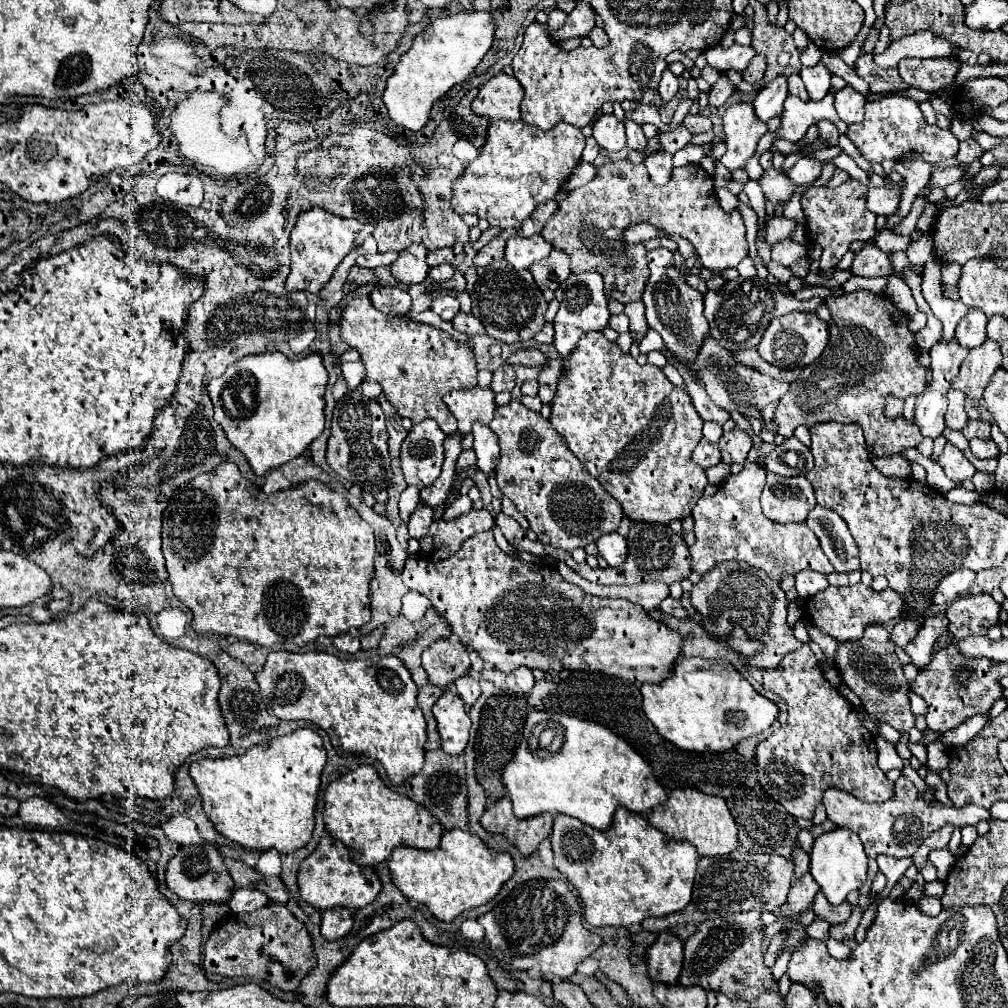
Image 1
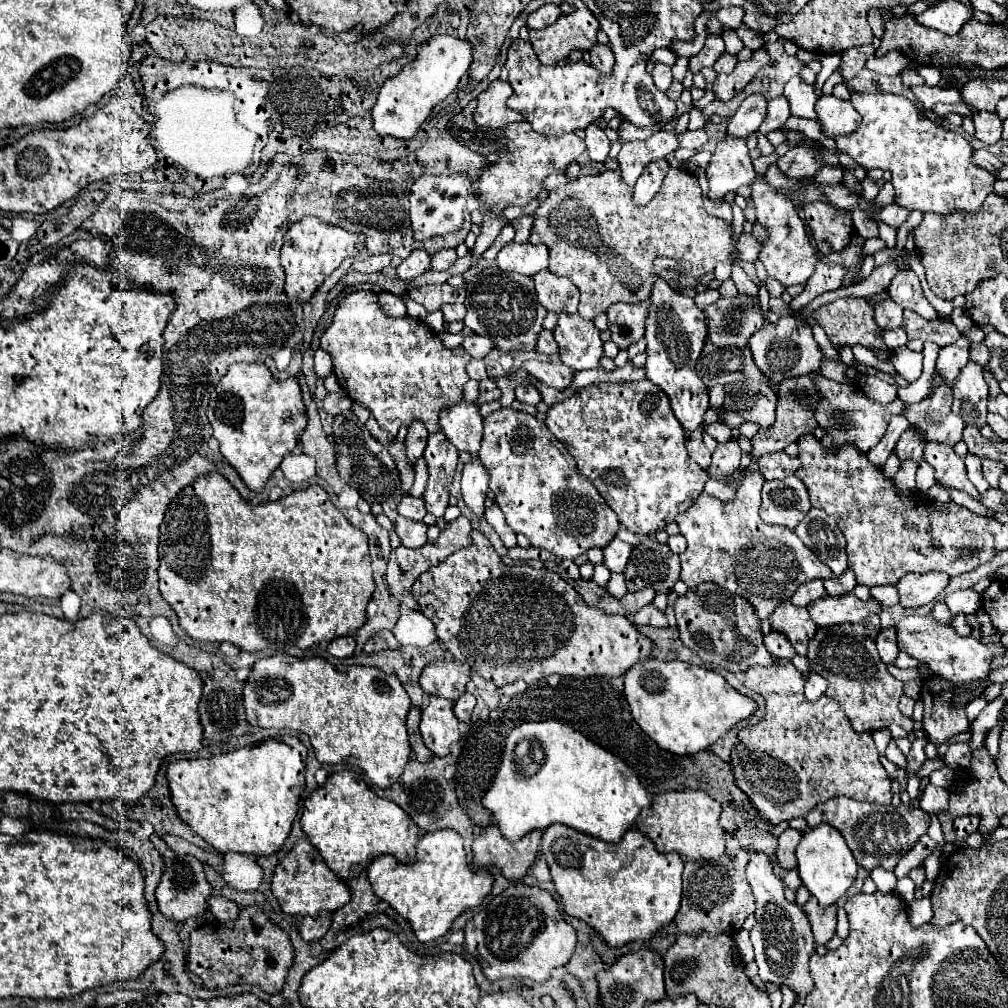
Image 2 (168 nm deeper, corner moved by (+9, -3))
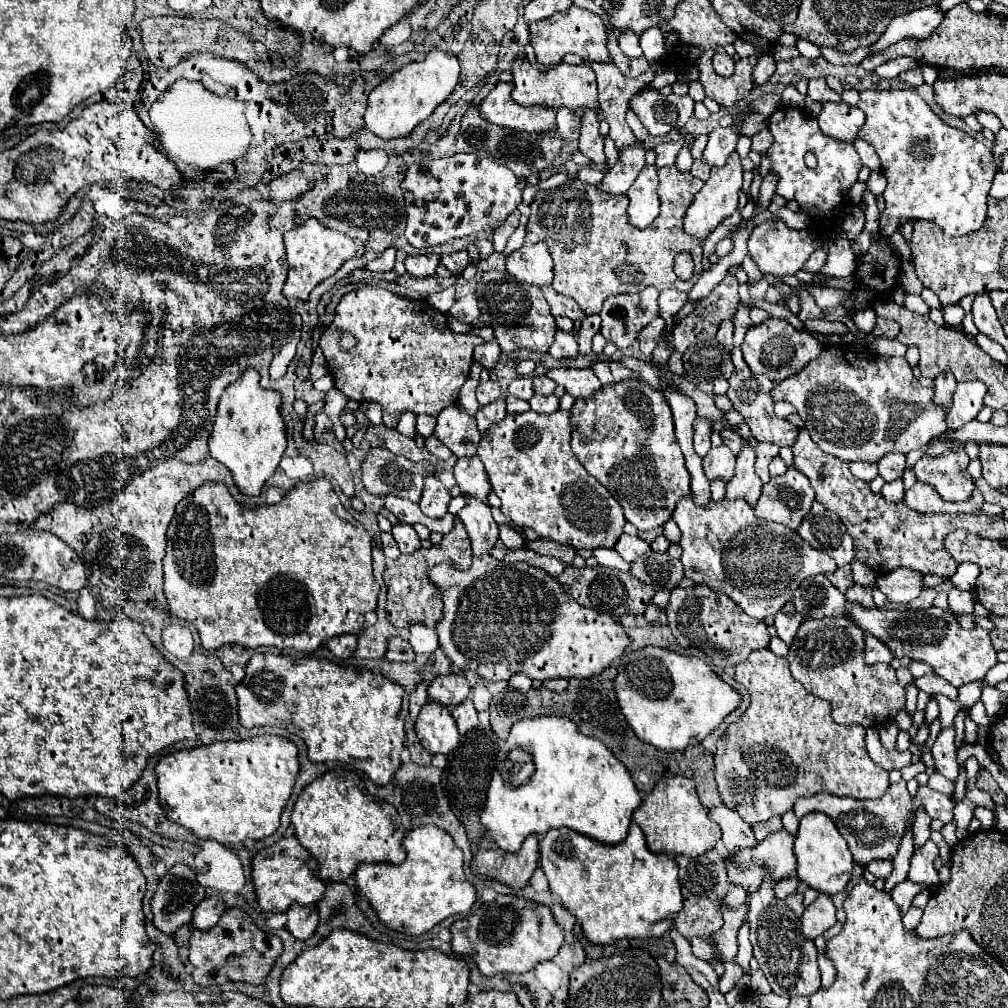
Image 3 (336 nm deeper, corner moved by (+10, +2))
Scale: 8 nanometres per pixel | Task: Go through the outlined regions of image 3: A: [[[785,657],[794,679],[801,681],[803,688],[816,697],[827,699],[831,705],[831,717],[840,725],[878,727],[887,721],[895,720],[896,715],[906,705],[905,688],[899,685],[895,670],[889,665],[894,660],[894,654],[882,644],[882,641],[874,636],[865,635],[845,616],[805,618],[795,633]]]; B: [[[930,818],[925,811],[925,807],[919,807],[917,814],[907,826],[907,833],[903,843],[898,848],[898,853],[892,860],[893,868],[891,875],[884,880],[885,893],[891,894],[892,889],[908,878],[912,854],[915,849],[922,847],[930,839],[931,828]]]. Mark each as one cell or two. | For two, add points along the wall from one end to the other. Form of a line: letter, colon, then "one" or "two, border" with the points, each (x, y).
A: two, border (865, 635), (863, 637), (864, 647), (862, 649), (863, 661), (866, 664), (888, 664)
B: two, border (913, 820), (912, 832), (915, 848)

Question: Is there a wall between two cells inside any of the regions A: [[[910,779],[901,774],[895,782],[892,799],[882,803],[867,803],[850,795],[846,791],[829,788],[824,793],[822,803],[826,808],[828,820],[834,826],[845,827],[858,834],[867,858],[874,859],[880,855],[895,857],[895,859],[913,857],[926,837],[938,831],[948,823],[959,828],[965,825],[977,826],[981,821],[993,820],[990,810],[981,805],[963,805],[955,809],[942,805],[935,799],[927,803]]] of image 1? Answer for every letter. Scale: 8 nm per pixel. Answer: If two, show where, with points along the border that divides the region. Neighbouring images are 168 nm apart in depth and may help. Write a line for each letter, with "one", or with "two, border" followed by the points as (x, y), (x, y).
A: one

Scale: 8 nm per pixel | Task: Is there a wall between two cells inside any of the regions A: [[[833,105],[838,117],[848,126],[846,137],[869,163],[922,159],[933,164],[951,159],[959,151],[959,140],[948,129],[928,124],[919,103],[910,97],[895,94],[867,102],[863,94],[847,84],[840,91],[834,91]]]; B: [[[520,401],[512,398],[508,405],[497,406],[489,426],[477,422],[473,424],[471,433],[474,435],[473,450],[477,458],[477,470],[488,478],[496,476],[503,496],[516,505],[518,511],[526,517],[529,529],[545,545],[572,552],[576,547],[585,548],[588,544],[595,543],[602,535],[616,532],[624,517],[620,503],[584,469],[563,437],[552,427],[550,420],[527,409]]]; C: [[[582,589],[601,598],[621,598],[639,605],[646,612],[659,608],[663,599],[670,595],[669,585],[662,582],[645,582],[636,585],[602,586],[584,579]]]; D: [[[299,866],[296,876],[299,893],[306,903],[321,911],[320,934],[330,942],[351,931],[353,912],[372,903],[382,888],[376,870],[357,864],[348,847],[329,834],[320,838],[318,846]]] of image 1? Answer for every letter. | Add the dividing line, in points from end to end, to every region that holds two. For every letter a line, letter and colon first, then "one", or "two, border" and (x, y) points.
A: two, border (866, 101), (864, 104), (863, 121), (847, 125)
B: two, border (489, 426), (497, 438), (499, 447), (499, 459), (496, 463), (494, 474)
C: one
D: two, border (321, 911), (336, 906), (344, 906), (352, 912)

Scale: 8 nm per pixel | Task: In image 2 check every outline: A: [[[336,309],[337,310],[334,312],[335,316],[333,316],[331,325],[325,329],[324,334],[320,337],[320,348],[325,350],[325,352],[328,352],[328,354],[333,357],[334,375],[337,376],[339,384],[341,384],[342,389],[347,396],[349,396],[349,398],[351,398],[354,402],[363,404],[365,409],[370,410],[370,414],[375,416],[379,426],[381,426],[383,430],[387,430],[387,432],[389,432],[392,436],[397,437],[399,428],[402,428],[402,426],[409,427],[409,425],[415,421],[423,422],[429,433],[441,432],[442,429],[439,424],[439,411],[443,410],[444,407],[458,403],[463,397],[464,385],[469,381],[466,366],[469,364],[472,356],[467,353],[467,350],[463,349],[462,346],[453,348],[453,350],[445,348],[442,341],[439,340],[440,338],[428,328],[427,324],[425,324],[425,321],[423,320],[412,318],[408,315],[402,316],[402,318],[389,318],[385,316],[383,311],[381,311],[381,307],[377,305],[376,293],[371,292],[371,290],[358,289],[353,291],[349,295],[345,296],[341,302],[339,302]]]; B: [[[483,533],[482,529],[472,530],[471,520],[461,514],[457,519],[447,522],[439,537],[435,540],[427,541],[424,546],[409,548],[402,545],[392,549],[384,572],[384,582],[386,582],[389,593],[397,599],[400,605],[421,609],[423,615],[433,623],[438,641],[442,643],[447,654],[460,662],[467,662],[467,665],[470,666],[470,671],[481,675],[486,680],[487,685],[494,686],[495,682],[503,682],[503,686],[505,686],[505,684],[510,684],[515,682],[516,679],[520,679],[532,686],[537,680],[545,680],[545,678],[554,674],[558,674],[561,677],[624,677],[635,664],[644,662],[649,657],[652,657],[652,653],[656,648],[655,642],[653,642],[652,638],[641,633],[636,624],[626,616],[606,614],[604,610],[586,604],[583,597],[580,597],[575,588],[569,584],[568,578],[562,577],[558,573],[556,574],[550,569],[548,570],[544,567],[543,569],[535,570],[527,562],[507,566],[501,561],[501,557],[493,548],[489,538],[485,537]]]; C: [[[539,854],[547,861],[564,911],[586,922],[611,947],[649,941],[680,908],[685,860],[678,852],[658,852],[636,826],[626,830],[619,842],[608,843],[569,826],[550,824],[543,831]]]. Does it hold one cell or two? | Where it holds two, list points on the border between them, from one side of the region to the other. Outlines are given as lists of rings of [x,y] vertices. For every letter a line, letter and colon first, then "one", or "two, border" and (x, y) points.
A: one
B: two, border (472, 530), (468, 545), (423, 571), (414, 580), (410, 593), (418, 607)
C: one

